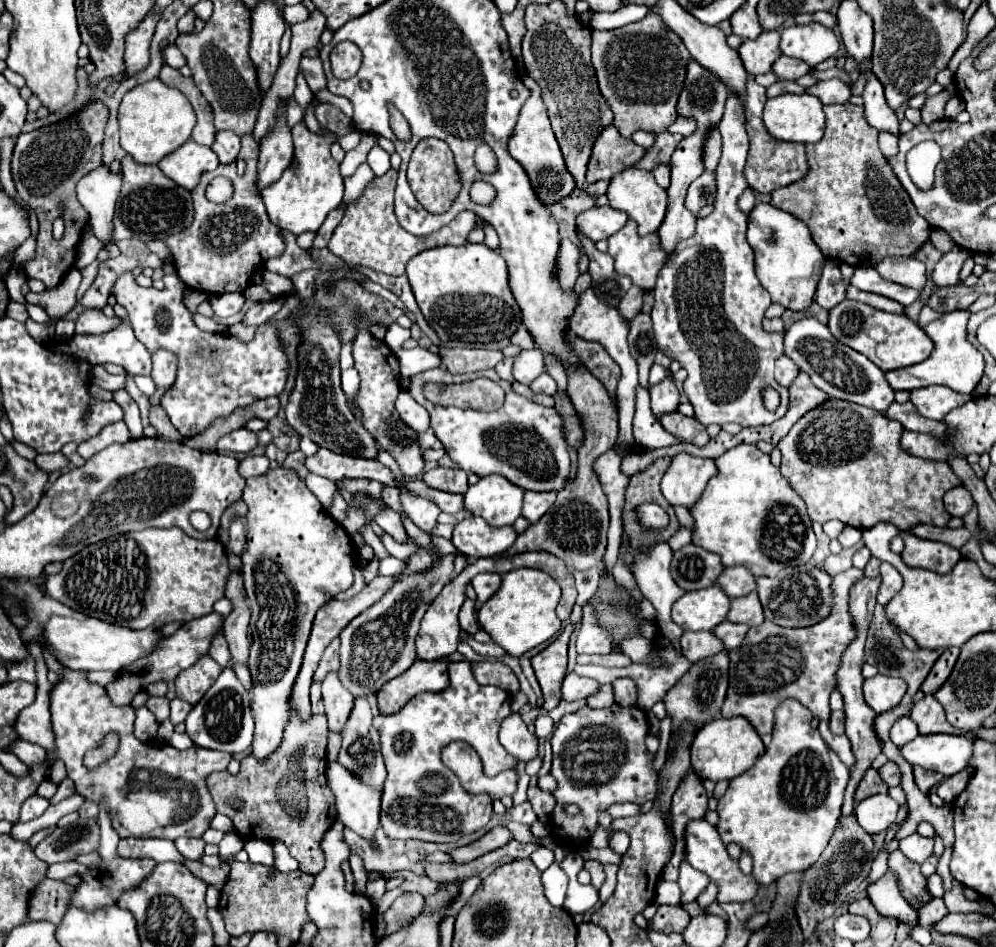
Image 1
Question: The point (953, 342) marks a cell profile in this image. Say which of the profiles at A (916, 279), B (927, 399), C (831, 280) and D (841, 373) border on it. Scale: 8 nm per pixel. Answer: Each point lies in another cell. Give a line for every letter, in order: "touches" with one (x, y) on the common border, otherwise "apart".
A: apart
B: touches (943, 386)
C: apart
D: touches (887, 382)

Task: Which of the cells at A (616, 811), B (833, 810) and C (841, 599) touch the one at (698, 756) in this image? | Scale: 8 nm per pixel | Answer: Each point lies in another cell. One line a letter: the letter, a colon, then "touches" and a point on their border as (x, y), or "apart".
A: apart
B: touches (748, 768)
C: touches (745, 718)

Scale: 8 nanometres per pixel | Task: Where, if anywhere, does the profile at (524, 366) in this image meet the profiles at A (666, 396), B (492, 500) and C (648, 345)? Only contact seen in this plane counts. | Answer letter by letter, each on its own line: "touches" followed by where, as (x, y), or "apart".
A: apart
B: apart
C: apart

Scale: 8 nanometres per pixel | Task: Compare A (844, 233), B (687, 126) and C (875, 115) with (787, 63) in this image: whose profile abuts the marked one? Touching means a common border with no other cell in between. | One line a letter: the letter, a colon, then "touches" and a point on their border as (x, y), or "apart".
A: apart
B: apart
C: apart

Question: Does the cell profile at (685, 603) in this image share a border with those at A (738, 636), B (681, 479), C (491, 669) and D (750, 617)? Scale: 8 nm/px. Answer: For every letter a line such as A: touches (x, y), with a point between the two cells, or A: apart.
A: touches (719, 624)
B: apart
C: apart
D: touches (728, 609)

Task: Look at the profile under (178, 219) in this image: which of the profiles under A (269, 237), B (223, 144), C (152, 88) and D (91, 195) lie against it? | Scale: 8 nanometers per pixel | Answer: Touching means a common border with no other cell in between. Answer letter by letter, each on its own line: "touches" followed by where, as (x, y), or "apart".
A: touches (192, 220)
B: apart
C: touches (140, 162)
D: touches (115, 204)

